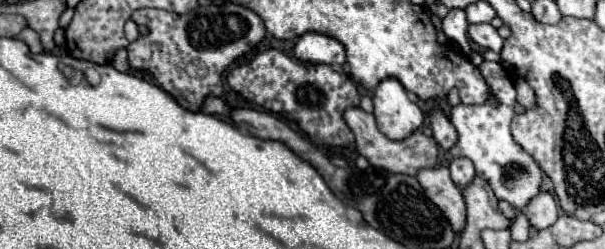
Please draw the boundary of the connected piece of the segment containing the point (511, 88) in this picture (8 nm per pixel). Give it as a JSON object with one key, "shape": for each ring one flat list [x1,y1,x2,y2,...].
{"shape":[[483,61,479,65,483,77,487,79,493,97,501,99,501,105,495,107,493,103,485,105,457,105,451,109,451,123,459,133,457,145,451,149,453,157,467,157,473,161,477,177,485,179,493,189,499,201,507,201,515,209,525,209,525,205,537,197,543,183,543,171,537,161,515,143,511,137,511,119,515,115,515,85,509,79,507,71,501,63]]}

